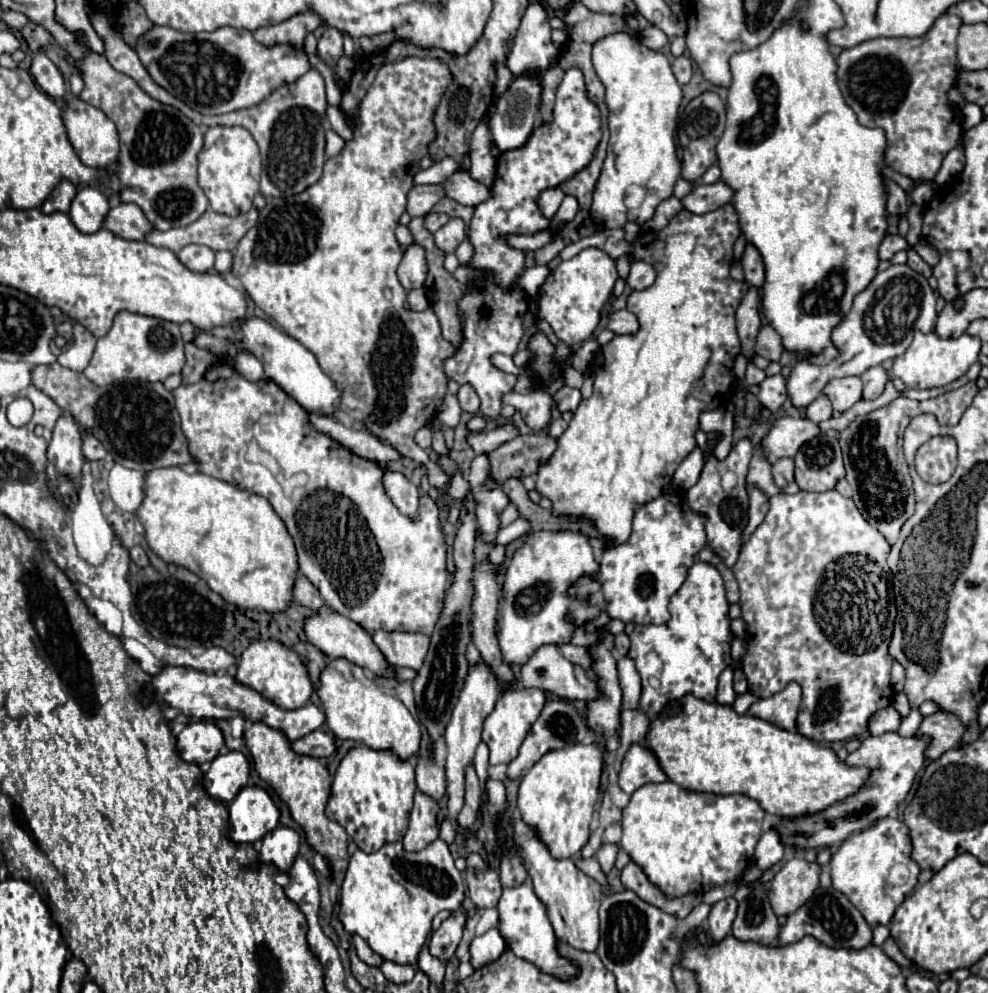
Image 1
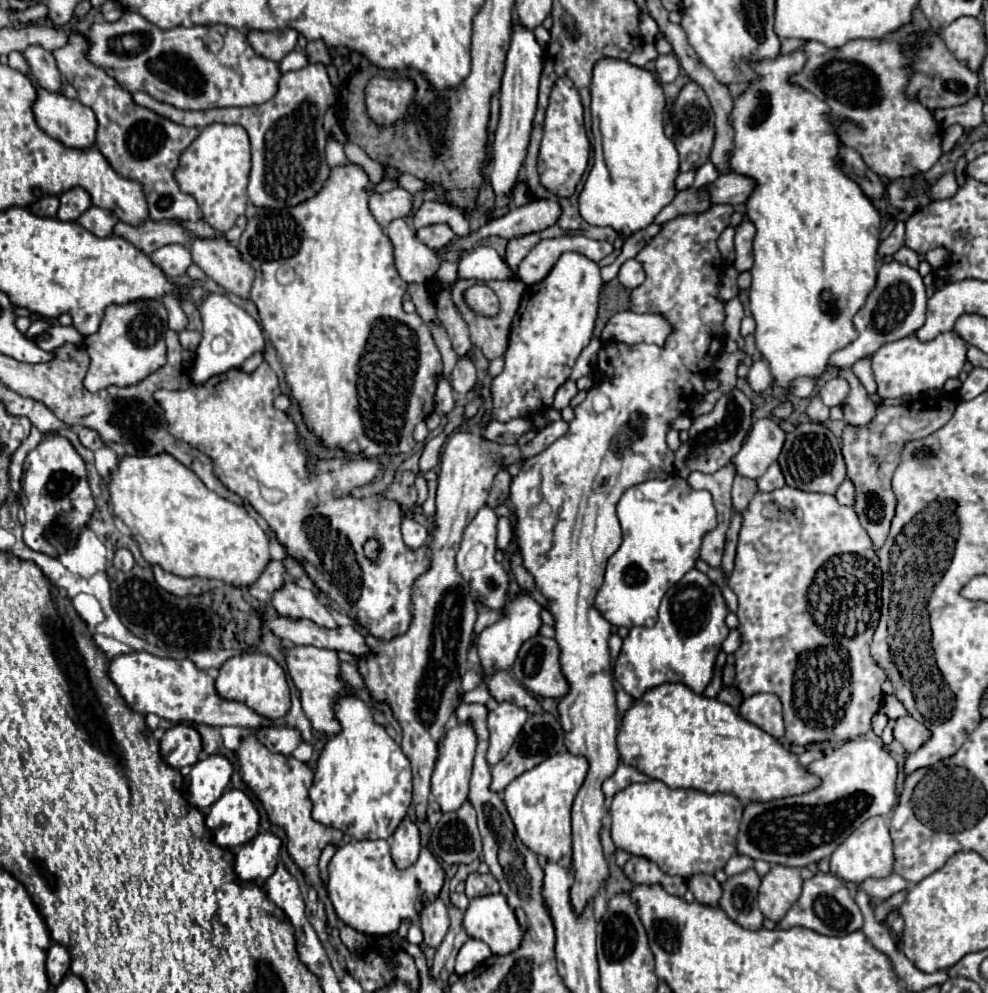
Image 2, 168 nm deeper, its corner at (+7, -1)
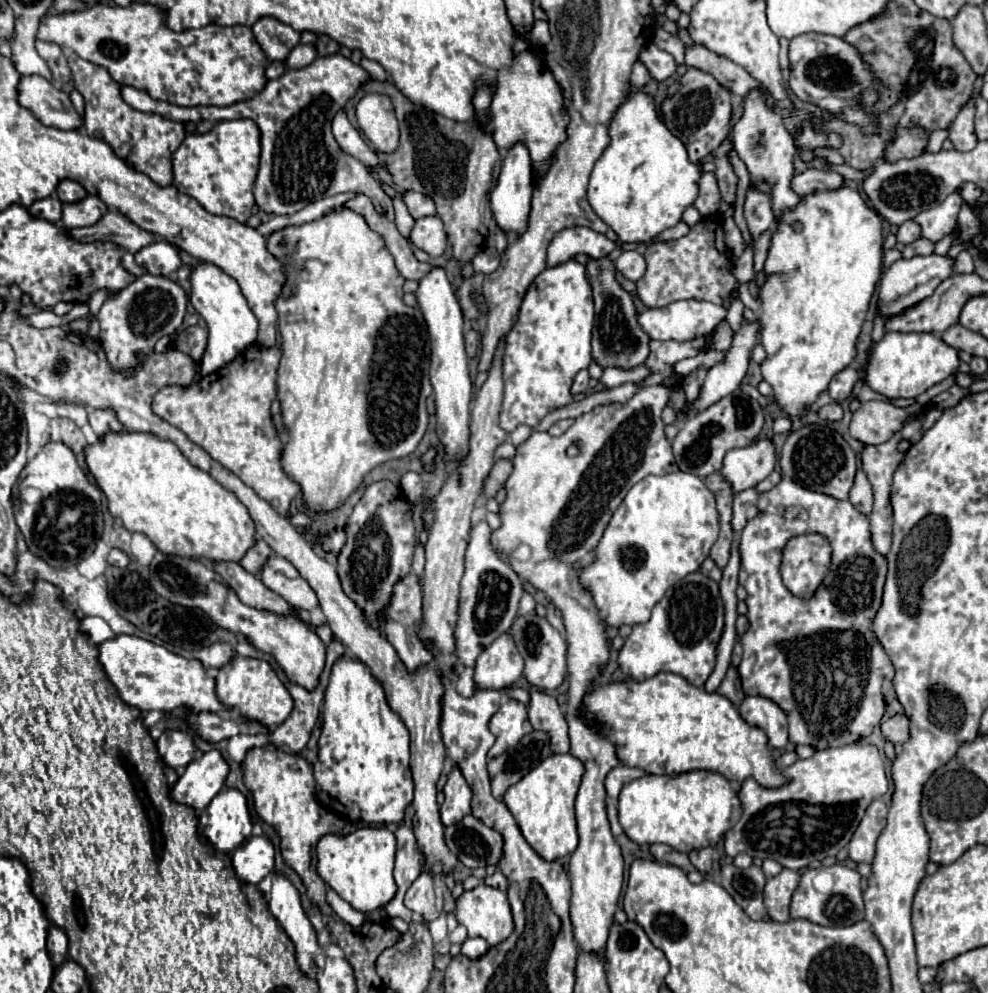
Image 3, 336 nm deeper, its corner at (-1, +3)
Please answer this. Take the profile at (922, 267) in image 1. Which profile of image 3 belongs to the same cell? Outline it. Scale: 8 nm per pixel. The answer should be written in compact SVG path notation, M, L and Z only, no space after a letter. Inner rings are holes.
M918 238L916 242L912 244L906 244L904 252L902 252L902 258L914 258L914 256L930 256L934 252L934 244L930 240L924 240L924 238Z

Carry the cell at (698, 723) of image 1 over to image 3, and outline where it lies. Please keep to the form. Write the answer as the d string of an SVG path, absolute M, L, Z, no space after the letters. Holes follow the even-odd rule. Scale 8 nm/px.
M660 672L644 682L626 680L610 686L598 686L584 698L582 710L588 722L598 722L606 728L606 736L610 738L610 742L616 744L618 760L622 764L642 768L648 774L680 776L694 770L710 770L720 772L724 778L738 782L754 778L764 788L780 788L790 782L776 768L776 758L772 756L772 748L762 728L746 724L746 720L742 720L740 712L734 704L730 704L730 700L726 700L726 696L718 692L710 694L698 686L692 686L686 678L678 674Z

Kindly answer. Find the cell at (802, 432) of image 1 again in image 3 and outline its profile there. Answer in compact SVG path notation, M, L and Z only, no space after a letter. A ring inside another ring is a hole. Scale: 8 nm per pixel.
M772 438L756 440L746 448L734 448L726 454L722 474L732 482L734 492L762 482L776 466L776 446Z

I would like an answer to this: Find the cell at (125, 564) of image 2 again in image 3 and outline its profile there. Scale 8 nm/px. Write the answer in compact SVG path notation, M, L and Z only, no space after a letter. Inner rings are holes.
M114 548L114 550L108 554L108 564L112 564L112 566L120 566L120 568L126 568L126 566L130 564L130 558L128 558L128 554L126 554L124 550Z

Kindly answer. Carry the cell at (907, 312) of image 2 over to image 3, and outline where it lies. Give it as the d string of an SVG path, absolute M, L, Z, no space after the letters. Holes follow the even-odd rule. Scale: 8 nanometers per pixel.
M914 256L910 260L900 258L898 262L894 262L882 276L880 280L880 288L878 288L878 306L876 306L876 314L886 318L894 318L900 316L902 312L906 312L908 308L920 304L922 300L926 300L928 296L932 296L932 292L936 290L936 286L946 280L952 274L952 264L954 260L946 258L946 256Z

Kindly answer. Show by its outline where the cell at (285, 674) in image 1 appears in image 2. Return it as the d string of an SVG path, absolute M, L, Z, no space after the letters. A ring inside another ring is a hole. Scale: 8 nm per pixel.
M248 652L226 660L218 670L216 692L224 700L236 700L254 708L254 712L266 716L268 720L280 720L290 710L290 688L284 670L270 656L260 652Z

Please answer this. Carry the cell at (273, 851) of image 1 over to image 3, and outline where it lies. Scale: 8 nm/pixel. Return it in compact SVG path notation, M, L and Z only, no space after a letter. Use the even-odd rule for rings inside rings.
M250 836L232 852L232 864L240 880L258 884L274 870L276 848L266 836Z

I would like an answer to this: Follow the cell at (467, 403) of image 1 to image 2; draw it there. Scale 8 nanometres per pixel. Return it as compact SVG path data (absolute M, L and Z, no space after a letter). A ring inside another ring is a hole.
M460 356L452 370L452 386L456 392L466 394L476 382L476 366L470 356Z

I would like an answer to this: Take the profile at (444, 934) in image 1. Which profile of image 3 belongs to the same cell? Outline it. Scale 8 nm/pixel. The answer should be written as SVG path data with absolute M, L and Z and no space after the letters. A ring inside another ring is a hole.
M422 872L420 878L408 888L404 896L406 908L410 908L416 916L424 918L424 922L432 922L444 912L436 908L436 892L434 892L434 878L428 872Z

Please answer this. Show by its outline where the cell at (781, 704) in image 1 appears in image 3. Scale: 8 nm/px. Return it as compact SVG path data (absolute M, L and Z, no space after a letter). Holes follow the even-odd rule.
M746 696L740 704L742 718L752 724L760 726L768 734L768 744L772 748L788 746L788 720L786 712L778 708L770 698L764 696Z

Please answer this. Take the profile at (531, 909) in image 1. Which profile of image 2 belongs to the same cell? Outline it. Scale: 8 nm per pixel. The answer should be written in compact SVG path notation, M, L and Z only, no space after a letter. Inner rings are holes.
M502 894L472 898L462 924L464 932L486 942L492 954L510 954L522 942L522 928Z

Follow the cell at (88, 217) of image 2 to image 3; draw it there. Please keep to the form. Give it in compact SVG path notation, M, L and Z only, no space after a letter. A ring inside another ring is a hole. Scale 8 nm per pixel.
M88 194L84 200L76 204L64 204L62 224L66 228L86 228L90 224L96 224L106 212L108 212L108 206L102 204L98 196Z

